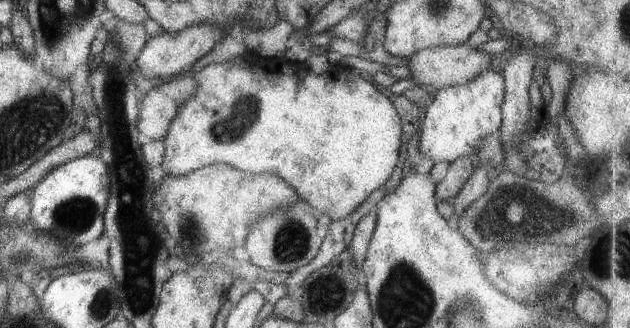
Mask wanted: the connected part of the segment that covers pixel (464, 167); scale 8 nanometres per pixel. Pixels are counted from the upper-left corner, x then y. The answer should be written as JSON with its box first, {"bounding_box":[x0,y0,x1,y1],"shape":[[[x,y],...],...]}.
{"bounding_box":[433,157,475,203],"shape":[[[458,157],[454,159],[447,167],[446,173],[435,186],[433,194],[434,201],[446,201],[449,203],[456,193],[463,187],[463,184],[473,173],[475,161],[469,157]]]}

